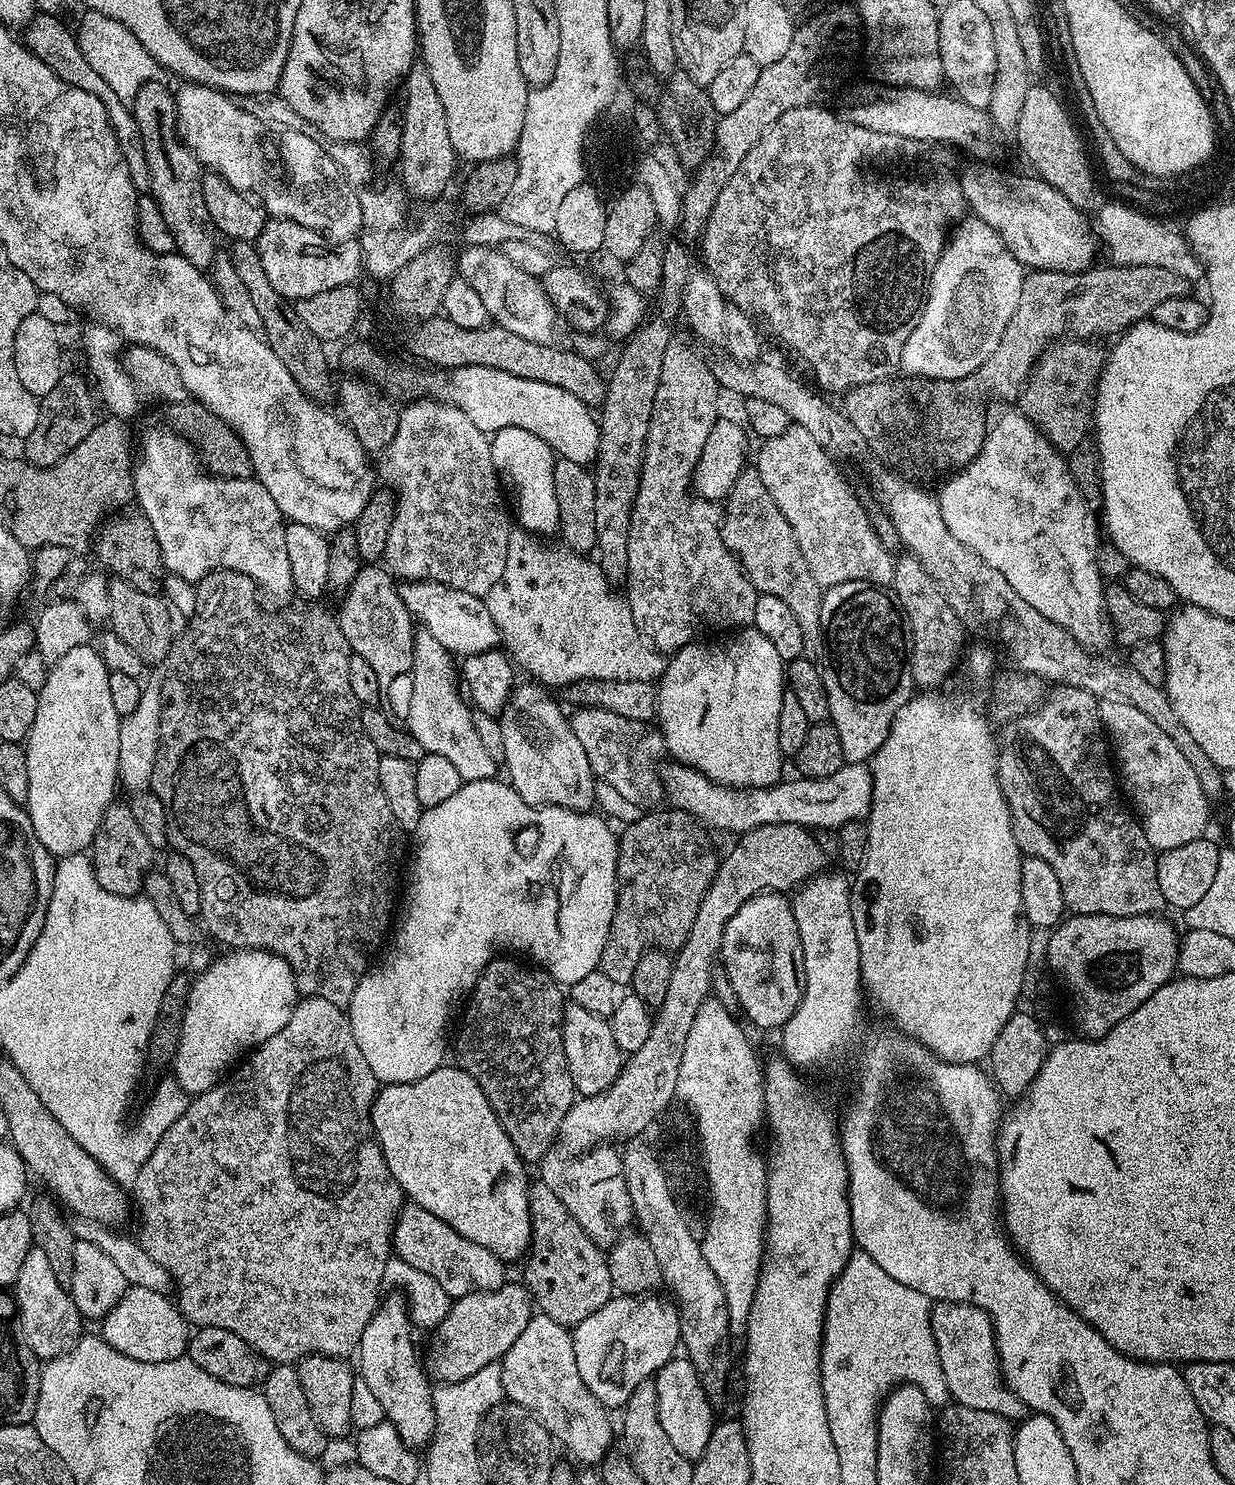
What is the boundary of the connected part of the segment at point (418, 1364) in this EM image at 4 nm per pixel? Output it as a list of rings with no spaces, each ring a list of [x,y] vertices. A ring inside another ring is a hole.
[[[400,1294],[392,1296],[383,1301],[377,1307],[376,1313],[370,1318],[366,1330],[362,1330],[362,1338],[358,1349],[360,1356],[360,1368],[358,1364],[358,1376],[370,1386],[370,1394],[378,1398],[382,1406],[385,1417],[402,1434],[402,1438],[407,1442],[408,1447],[413,1450],[420,1450],[432,1439],[432,1432],[435,1430],[435,1414],[432,1409],[432,1391],[429,1377],[422,1367],[422,1360],[416,1357],[416,1344],[412,1341],[412,1332],[414,1325],[410,1315],[410,1309],[406,1303],[405,1297]]]

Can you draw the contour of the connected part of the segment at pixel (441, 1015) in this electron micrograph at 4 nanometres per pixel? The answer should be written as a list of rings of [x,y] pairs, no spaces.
[[[493,778],[490,780],[469,780],[467,782],[461,783],[458,794],[453,794],[452,797],[446,798],[446,802],[438,802],[438,806],[433,808],[425,808],[422,818],[418,822],[414,833],[414,839],[416,839],[416,853],[411,853],[410,864],[412,860],[412,873],[407,873],[406,876],[406,887],[402,892],[402,908],[404,904],[404,913],[399,913],[398,923],[395,925],[396,937],[392,940],[392,949],[388,952],[388,957],[381,962],[380,965],[377,963],[375,967],[364,973],[364,977],[358,982],[358,986],[354,990],[352,995],[352,1003],[348,1005],[346,1011],[348,1014],[348,1019],[352,1022],[352,1029],[354,1030],[354,1038],[358,1038],[358,1050],[362,1050],[362,1055],[366,1057],[366,1062],[370,1062],[370,1070],[377,1078],[377,1081],[381,1085],[386,1084],[409,1084],[414,1082],[418,1078],[426,1078],[426,1074],[430,1074],[434,1070],[438,1070],[445,1063],[444,1060],[444,1035],[448,1032],[448,1019],[452,1016],[452,1011],[456,1008],[456,1003],[463,1001],[465,997],[471,993],[472,987],[476,985],[476,979],[483,972],[484,967],[491,962],[491,960],[497,959],[498,954],[504,954],[507,948],[517,948],[520,952],[525,952],[528,957],[531,958],[537,965],[543,966],[550,975],[555,980],[560,981],[561,985],[570,986],[574,982],[578,982],[578,978],[586,978],[586,974],[597,971],[600,966],[600,955],[602,954],[602,946],[606,942],[606,938],[610,934],[610,922],[614,918],[614,910],[616,909],[616,863],[620,857],[620,845],[618,843],[617,833],[614,831],[612,833],[613,825],[609,823],[603,815],[595,814],[591,811],[587,812],[571,812],[565,808],[559,808],[558,806],[550,806],[549,804],[543,806],[537,806],[535,804],[528,804],[525,800],[517,794],[517,792],[512,788],[511,783],[503,782],[504,784],[499,784],[499,779]]]

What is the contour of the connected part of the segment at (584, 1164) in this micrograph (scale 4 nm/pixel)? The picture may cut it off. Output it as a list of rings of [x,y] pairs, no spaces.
[[[597,1146],[591,1152],[573,1155],[568,1160],[559,1160],[556,1154],[549,1154],[539,1161],[540,1168],[539,1179],[546,1186],[550,1186],[550,1190],[554,1190],[554,1194],[558,1194],[558,1202],[562,1202],[562,1206],[566,1206],[566,1210],[570,1210],[570,1214],[574,1214],[574,1218],[578,1222],[578,1226],[582,1226],[582,1230],[586,1230],[586,1234],[597,1244],[601,1250],[607,1250],[620,1239],[624,1228],[628,1223],[632,1224],[634,1213],[632,1203],[630,1202],[630,1190],[626,1190],[626,1182],[624,1181],[624,1161],[621,1153],[616,1152],[612,1146]]]

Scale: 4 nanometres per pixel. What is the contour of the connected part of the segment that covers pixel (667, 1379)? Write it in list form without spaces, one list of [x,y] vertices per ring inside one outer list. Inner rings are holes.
[[[673,1358],[656,1371],[656,1389],[658,1390],[658,1414],[662,1428],[670,1437],[670,1442],[686,1459],[695,1462],[706,1450],[710,1434],[716,1425],[716,1417],[712,1412],[713,1401],[704,1391],[696,1368],[686,1358]]]

